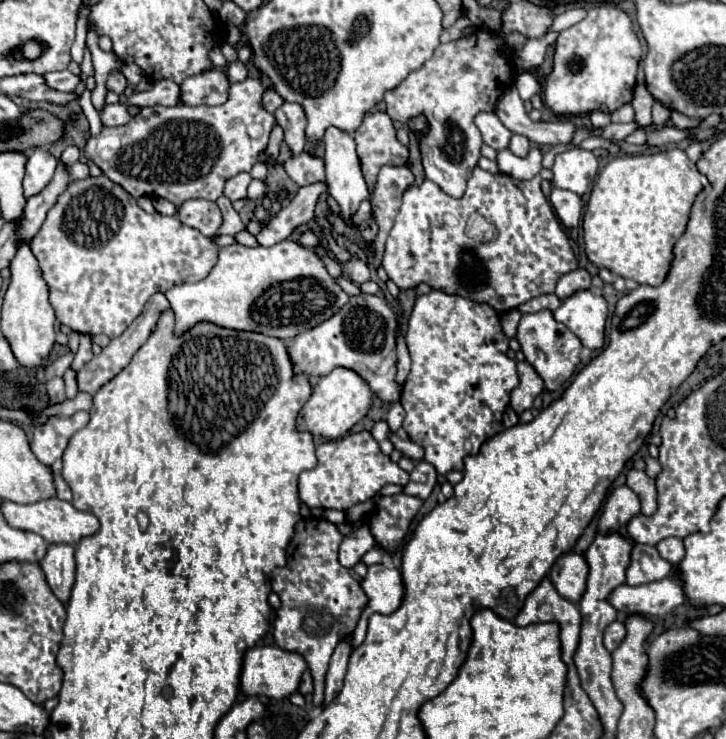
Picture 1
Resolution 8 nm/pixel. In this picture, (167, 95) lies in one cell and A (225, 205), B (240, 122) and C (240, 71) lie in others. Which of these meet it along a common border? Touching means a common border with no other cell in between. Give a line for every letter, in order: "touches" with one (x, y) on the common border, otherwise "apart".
A: apart
B: touches (162, 105)
C: apart

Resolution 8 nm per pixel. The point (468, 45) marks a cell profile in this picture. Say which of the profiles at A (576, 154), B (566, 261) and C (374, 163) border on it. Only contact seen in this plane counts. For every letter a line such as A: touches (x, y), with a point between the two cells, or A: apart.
A: apart
B: touches (450, 194)
C: touches (390, 117)

